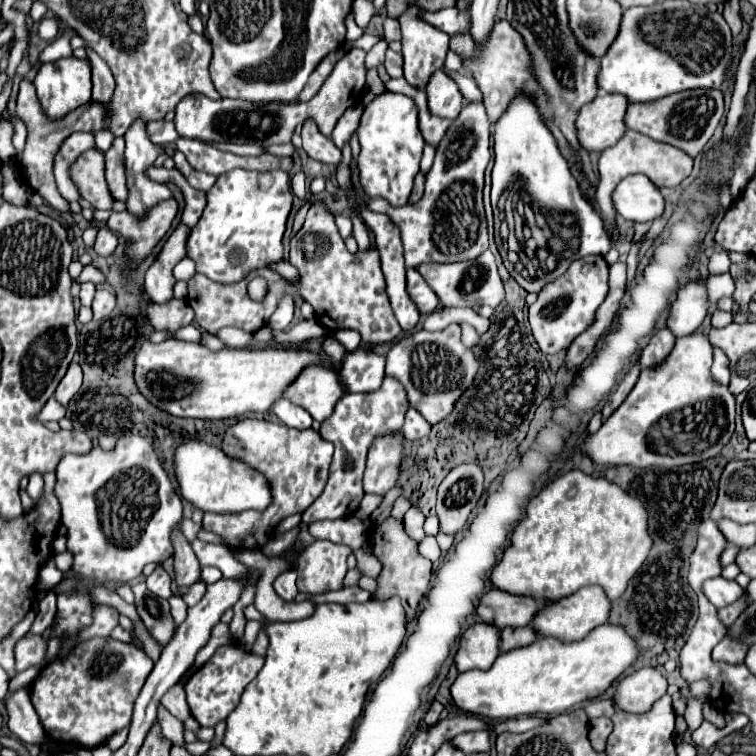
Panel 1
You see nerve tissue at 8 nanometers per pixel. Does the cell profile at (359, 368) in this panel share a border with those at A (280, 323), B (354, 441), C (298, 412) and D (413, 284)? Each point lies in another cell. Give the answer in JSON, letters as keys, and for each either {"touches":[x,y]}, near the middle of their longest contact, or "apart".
{"A":"apart","B":{"touches":[367,392]},"C":"apart","D":"apart"}

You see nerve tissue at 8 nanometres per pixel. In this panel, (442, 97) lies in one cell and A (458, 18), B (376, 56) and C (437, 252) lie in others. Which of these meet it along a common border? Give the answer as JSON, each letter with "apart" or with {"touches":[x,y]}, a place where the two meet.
{"A":"apart","B":"apart","C":{"touches":[458,114]}}

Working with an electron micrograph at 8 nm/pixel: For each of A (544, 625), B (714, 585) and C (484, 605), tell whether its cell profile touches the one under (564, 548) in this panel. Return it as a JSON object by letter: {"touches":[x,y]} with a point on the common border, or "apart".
{"A":{"touches":[581,588]},"B":"apart","C":{"touches":[517,595]}}

